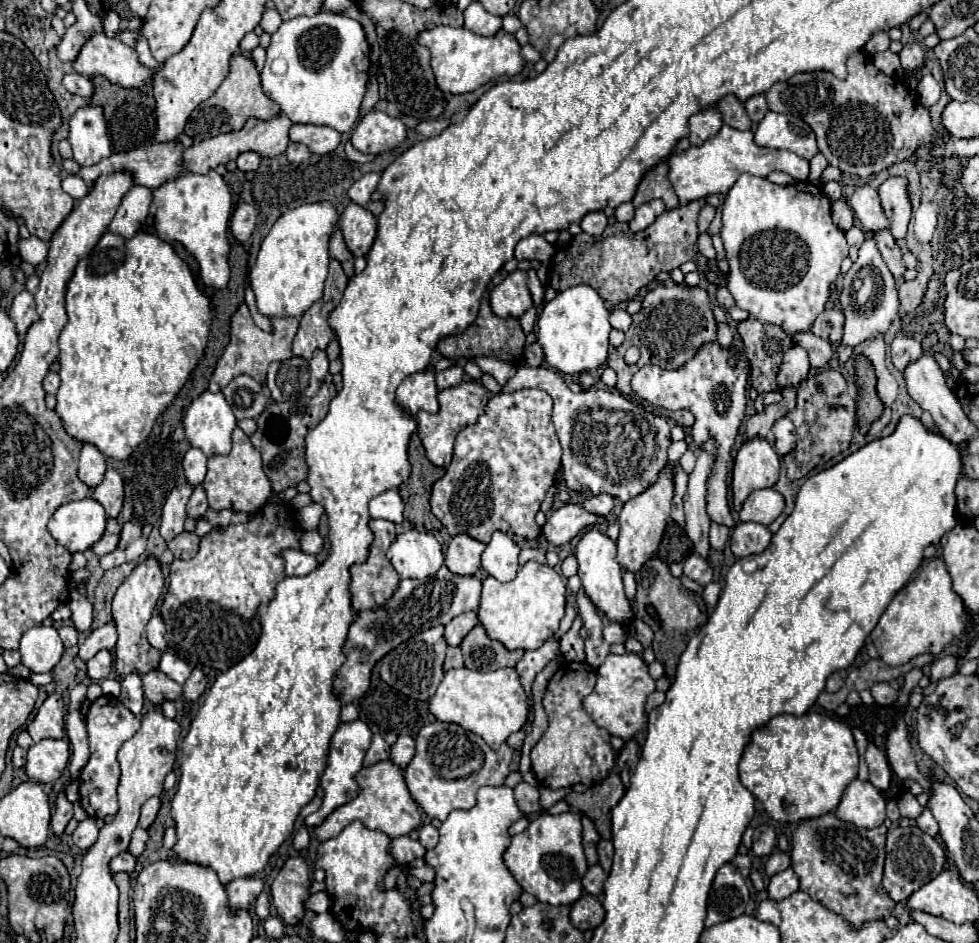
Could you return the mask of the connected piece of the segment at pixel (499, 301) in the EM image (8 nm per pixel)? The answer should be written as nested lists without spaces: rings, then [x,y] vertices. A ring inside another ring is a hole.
[[[517,269],[509,273],[503,283],[491,291],[491,309],[499,317],[523,315],[533,305],[531,293],[527,289],[527,273]]]

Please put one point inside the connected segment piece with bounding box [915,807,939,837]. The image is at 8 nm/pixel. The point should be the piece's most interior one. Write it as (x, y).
(926, 821)

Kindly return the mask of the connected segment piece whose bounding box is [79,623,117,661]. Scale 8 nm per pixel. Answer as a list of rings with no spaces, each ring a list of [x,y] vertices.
[[[107,623],[107,625],[103,625],[103,627],[97,627],[97,629],[93,629],[89,635],[87,635],[87,639],[85,639],[85,643],[79,647],[79,657],[83,659],[83,661],[87,661],[87,659],[91,659],[97,651],[101,651],[101,649],[113,649],[115,647],[115,643],[117,643],[117,629],[115,629],[115,623]]]

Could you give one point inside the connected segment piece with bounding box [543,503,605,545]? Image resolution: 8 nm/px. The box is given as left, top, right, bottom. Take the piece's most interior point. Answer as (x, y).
(565, 523)

